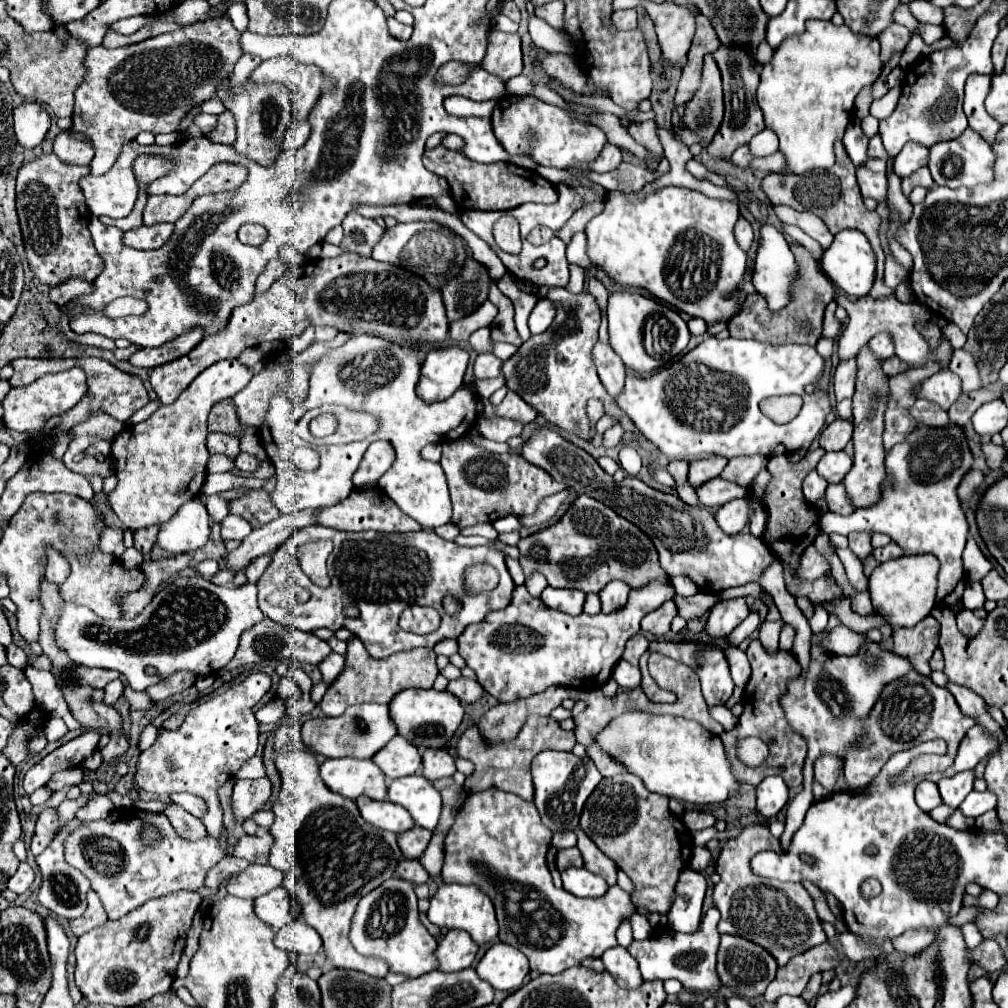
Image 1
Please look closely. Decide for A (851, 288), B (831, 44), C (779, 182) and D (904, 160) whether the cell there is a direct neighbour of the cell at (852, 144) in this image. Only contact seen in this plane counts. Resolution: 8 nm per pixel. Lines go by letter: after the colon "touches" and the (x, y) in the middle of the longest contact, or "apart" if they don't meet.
A: apart
B: touches (846, 128)
C: touches (847, 154)
D: apart

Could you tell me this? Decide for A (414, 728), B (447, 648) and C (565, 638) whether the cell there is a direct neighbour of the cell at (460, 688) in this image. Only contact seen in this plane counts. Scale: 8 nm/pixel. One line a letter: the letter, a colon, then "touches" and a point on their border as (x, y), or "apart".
A: touches (455, 695)
B: apart
C: touches (480, 684)

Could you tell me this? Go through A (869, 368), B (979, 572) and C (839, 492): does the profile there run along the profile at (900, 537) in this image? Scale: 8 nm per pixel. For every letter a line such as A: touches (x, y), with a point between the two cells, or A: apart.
A: touches (880, 488)
B: touches (962, 559)
C: touches (842, 514)

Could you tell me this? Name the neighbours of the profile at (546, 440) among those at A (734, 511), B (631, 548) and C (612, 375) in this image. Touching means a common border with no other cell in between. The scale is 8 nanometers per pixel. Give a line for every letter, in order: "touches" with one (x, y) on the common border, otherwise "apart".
A: touches (721, 528)
B: touches (635, 526)
C: apart

